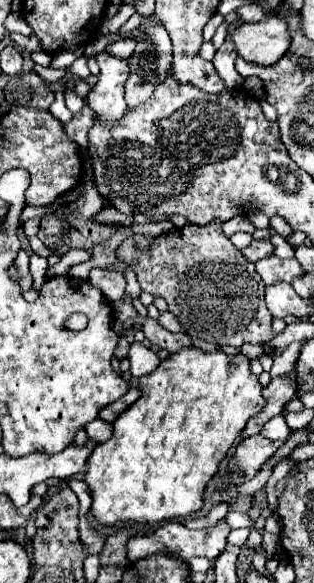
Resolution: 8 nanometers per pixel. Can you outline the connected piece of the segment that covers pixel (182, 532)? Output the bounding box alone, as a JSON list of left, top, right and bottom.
[127,520,231,562]

